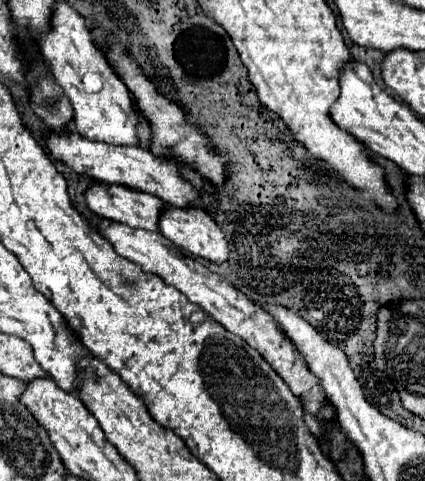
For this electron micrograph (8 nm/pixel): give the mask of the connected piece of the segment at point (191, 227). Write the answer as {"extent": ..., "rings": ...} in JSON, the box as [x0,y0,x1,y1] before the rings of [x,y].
{"extent":[158,202,228,262],"rings":[[[164,202],[164,208],[162,208],[162,214],[160,214],[158,226],[160,226],[160,232],[168,240],[172,240],[178,248],[182,248],[186,252],[192,252],[196,256],[202,256],[202,258],[206,258],[210,262],[224,262],[228,258],[228,244],[224,240],[222,230],[216,226],[214,218],[208,212],[204,212],[202,208],[196,208],[196,206],[176,208],[176,206]]]}

